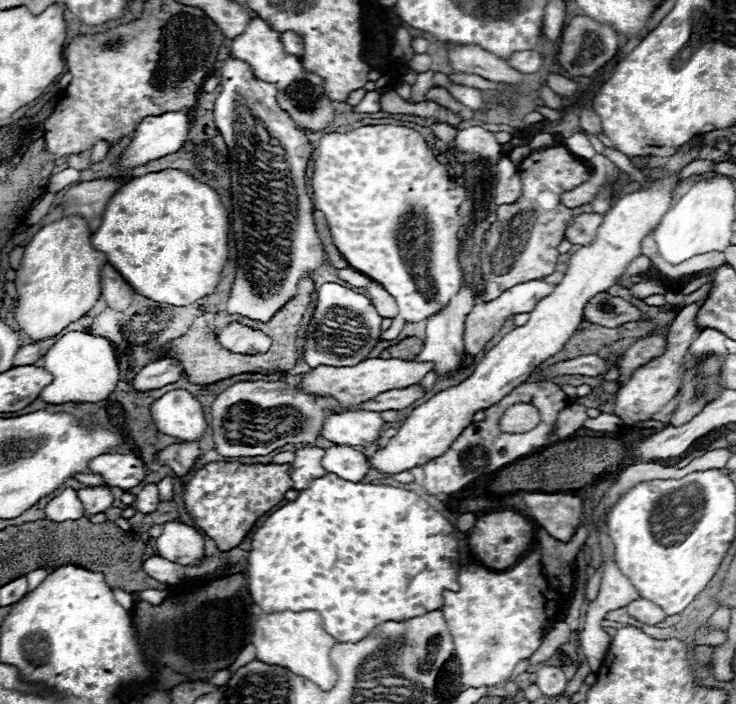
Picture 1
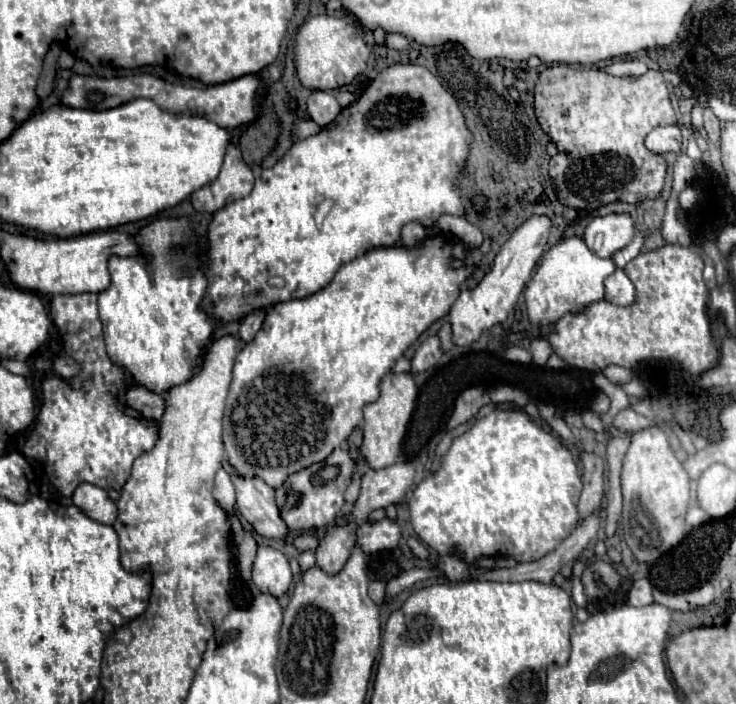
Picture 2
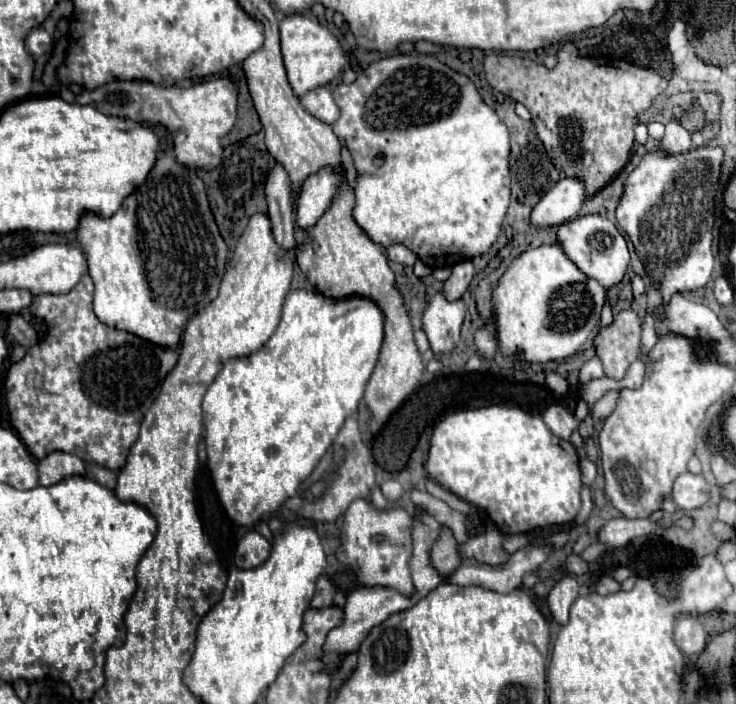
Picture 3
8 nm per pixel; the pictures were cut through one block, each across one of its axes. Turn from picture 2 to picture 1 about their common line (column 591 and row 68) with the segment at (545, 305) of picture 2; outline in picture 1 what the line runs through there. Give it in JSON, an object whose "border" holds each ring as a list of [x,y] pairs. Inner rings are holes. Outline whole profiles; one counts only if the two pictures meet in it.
{"border":[[[252,18],[246,32],[234,38],[232,56],[238,60],[244,60],[252,68],[252,74],[258,80],[264,80],[278,88],[276,100],[278,100],[280,108],[284,108],[284,112],[288,112],[288,116],[292,116],[294,124],[300,130],[322,132],[326,126],[330,126],[338,118],[340,112],[336,108],[336,102],[330,98],[324,98],[324,80],[320,76],[316,76],[314,72],[308,74],[298,56],[286,54],[280,34],[274,32],[262,18]]]}

